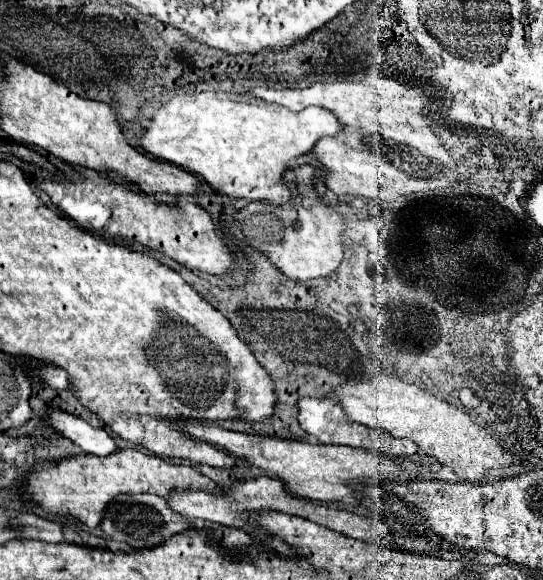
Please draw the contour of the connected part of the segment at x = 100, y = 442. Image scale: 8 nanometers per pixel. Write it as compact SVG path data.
M48 408L42 417L44 426L50 426L57 432L65 434L73 442L77 442L87 454L109 456L111 452L117 450L115 440L103 428L93 428L89 422L77 416L57 408Z

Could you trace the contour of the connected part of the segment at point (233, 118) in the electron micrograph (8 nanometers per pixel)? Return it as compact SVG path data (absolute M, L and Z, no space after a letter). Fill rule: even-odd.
M199 92L175 96L157 110L151 128L139 138L139 146L159 160L201 176L221 194L287 204L293 198L293 186L283 182L289 160L309 154L319 138L341 132L343 126L331 110L311 106L301 112L291 112L285 106L263 102L255 96Z

